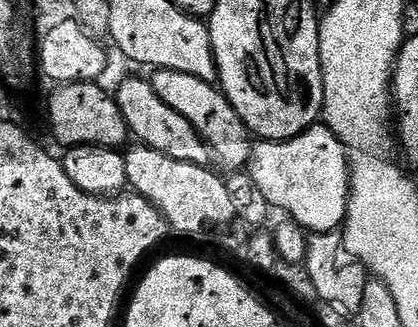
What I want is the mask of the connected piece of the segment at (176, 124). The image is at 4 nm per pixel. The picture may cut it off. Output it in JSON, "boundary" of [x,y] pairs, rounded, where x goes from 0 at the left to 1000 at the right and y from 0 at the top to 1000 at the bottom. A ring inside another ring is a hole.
{"boundary":[[[349,235],[299,242],[287,257],[285,278],[273,278],[270,297],[275,315],[285,321],[306,401],[321,419],[325,410],[333,419],[325,425],[340,443],[376,465],[395,465],[395,477],[414,477],[414,489],[433,489],[443,502],[495,508],[507,492],[510,462],[502,443],[488,434],[486,419],[462,391],[462,379],[443,367],[443,355],[414,343],[414,330],[404,330],[404,318],[395,318],[395,306],[376,294],[376,281]]]}

